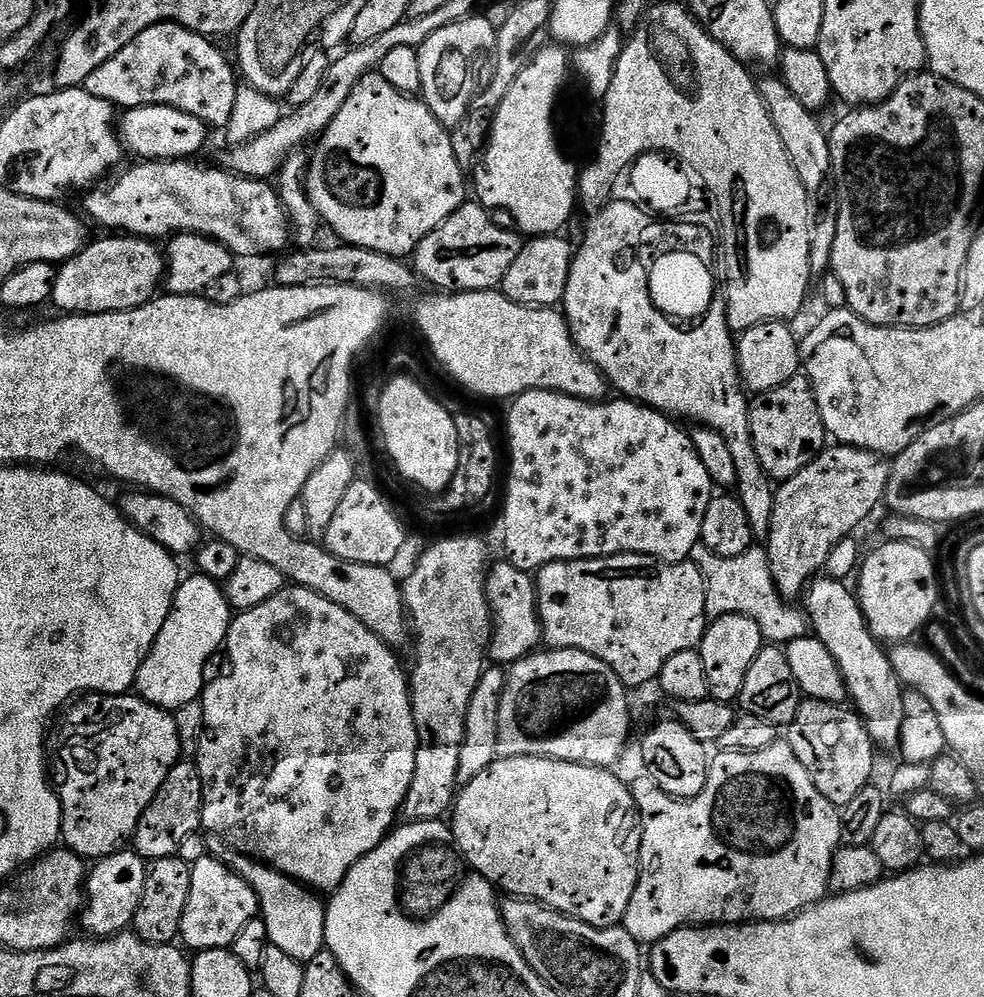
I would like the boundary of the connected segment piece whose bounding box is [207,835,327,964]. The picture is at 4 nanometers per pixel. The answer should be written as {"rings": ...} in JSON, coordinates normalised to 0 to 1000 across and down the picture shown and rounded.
{"rings":[[[214,838],[211,843],[212,856],[238,872],[259,894],[264,903],[265,920],[270,925],[273,946],[283,949],[285,953],[308,967],[330,952],[332,912],[330,906],[328,908],[316,892],[305,887],[304,884],[295,882],[280,871],[273,870],[267,864],[237,854],[220,839]]]}

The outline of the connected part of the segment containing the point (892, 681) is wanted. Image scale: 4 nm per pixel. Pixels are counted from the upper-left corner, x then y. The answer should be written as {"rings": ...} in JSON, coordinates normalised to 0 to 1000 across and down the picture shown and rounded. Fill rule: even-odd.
{"rings":[[[830,580],[821,587],[816,595],[815,605],[816,613],[821,619],[824,633],[830,642],[833,642],[843,652],[848,664],[852,664],[854,675],[858,681],[858,686],[862,690],[861,701],[868,707],[869,713],[877,722],[880,732],[884,736],[887,746],[891,751],[898,750],[910,751],[915,744],[917,736],[917,700],[920,691],[917,689],[911,674],[907,671],[907,663],[901,653],[897,654],[895,643],[886,637],[882,631],[882,625],[878,623],[878,613],[874,610],[874,604],[869,593],[862,591],[863,587],[856,582],[847,582],[845,580]]]}

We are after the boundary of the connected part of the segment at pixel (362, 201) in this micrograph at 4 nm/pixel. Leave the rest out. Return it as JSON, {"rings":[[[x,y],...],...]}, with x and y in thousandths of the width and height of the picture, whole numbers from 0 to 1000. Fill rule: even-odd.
{"rings":[[[376,74],[372,78],[368,78],[364,82],[364,86],[360,86],[360,94],[356,94],[356,98],[352,98],[352,106],[348,106],[348,110],[343,110],[339,122],[335,122],[333,129],[325,133],[319,147],[321,147],[321,153],[318,154],[317,160],[315,156],[311,164],[313,201],[325,216],[326,222],[337,228],[338,235],[347,237],[350,240],[347,242],[351,246],[360,249],[371,249],[377,253],[403,259],[418,258],[429,243],[429,239],[433,239],[433,235],[437,235],[445,227],[449,227],[449,223],[453,223],[453,219],[457,219],[457,215],[464,213],[474,204],[475,197],[472,196],[475,193],[477,196],[478,193],[477,186],[476,189],[472,186],[474,173],[473,170],[468,169],[465,158],[461,154],[456,129],[437,111],[430,99],[423,96],[412,96],[410,92],[400,90],[400,86],[396,86],[396,82],[392,82],[392,78],[388,78],[384,74]]]}

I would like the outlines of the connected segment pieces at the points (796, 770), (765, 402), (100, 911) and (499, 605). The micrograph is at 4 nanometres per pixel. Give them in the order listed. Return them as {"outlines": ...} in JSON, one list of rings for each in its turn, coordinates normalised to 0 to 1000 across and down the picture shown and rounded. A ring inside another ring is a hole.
{"outlines":[[[[790,744],[778,748],[778,752],[770,752],[769,754],[737,754],[735,752],[729,753],[723,759],[720,767],[720,783],[713,792],[713,796],[709,796],[703,802],[689,802],[687,799],[677,796],[669,789],[666,782],[662,778],[651,777],[651,782],[641,783],[640,789],[642,791],[642,799],[646,805],[646,811],[650,813],[650,827],[652,828],[652,849],[650,850],[650,880],[648,881],[648,889],[644,889],[644,901],[640,901],[640,909],[636,909],[636,917],[632,924],[632,929],[644,942],[647,947],[651,949],[662,949],[670,945],[673,941],[677,941],[682,935],[687,935],[690,931],[698,931],[700,929],[727,929],[729,927],[759,927],[770,923],[799,923],[802,919],[809,918],[810,915],[817,914],[818,911],[824,907],[831,906],[832,903],[838,902],[842,898],[843,892],[841,886],[843,885],[843,873],[848,865],[848,857],[856,850],[856,840],[858,837],[858,828],[856,825],[855,815],[842,804],[839,800],[835,800],[835,796],[827,788],[827,784],[823,780],[823,776],[819,772],[819,768],[815,768],[815,764],[811,764],[811,760],[807,756],[807,752],[800,746],[800,744]]],[[[816,375],[803,379],[803,383],[795,383],[795,387],[787,387],[787,391],[767,394],[762,401],[760,422],[770,463],[774,463],[774,471],[787,483],[807,479],[811,471],[818,469],[839,448],[835,415],[825,394],[825,385]]],[[[123,853],[97,864],[87,879],[87,906],[79,923],[80,930],[82,927],[93,941],[127,934],[144,905],[150,872],[151,868],[137,853]]],[[[515,564],[501,565],[494,581],[496,583],[496,609],[500,612],[502,623],[498,662],[504,668],[519,668],[542,657],[551,646],[545,583],[538,575],[526,572]]]]}

